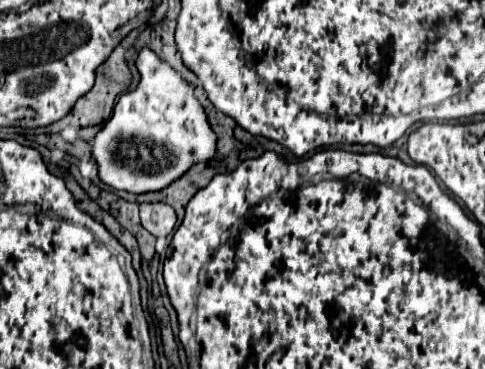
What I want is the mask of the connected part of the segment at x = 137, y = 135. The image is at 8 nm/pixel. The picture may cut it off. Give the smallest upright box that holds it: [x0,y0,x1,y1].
[92,48,216,194]

